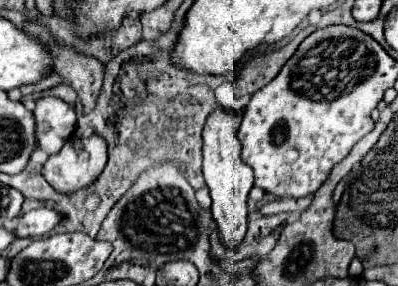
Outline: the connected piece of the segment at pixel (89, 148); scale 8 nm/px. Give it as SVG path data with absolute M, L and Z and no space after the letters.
M93 134L93 136L89 136L89 138L81 138L81 148L83 148L83 150L77 152L77 150L75 150L75 144L73 144L73 142L67 142L67 144L61 148L61 152L53 154L53 156L45 162L45 166L43 166L43 170L41 170L43 178L45 178L57 192L61 192L61 194L73 194L73 192L77 192L77 190L93 184L93 182L99 178L99 174L103 172L105 164L107 164L107 144L105 144L105 140L103 140L101 136Z

